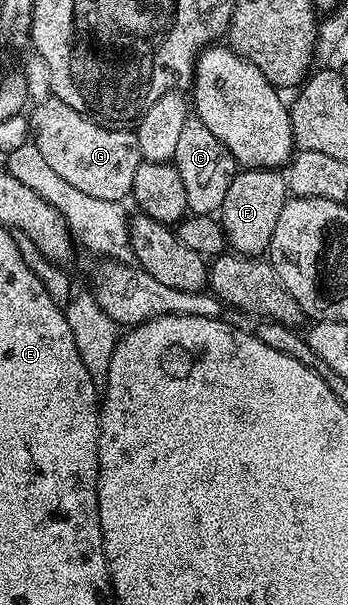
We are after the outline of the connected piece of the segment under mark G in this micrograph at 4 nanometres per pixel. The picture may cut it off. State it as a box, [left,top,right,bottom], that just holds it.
[30,96,144,203]

